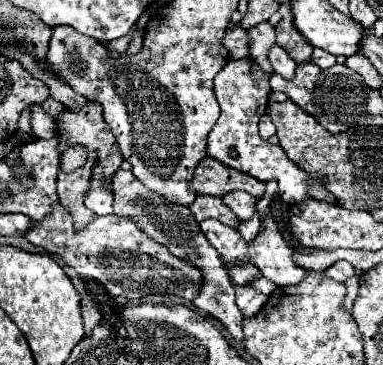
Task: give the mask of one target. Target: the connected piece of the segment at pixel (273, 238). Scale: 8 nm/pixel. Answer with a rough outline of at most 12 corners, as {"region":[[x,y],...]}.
{"region":[[272,216],[260,218],[246,244],[214,218],[200,224],[228,266],[252,264],[279,288],[309,271],[292,262],[292,246]]}

